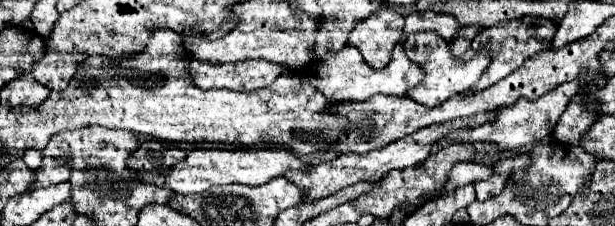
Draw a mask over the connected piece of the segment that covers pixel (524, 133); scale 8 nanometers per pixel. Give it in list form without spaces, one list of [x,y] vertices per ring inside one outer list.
[[[569,81],[565,85],[559,85],[557,89],[547,91],[545,95],[541,95],[539,99],[517,99],[515,105],[507,105],[501,109],[495,109],[495,119],[487,121],[479,127],[473,129],[461,129],[461,131],[451,131],[445,139],[453,141],[453,143],[489,143],[489,145],[497,145],[499,149],[523,149],[525,145],[535,145],[537,141],[549,137],[561,117],[561,113],[565,111],[569,97],[573,97],[579,89],[583,87],[583,83],[579,81]]]

